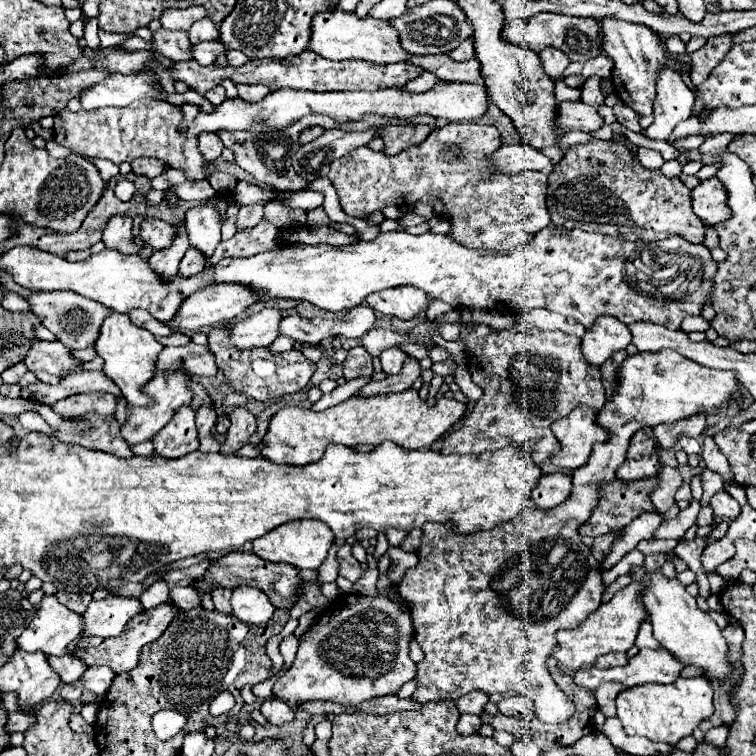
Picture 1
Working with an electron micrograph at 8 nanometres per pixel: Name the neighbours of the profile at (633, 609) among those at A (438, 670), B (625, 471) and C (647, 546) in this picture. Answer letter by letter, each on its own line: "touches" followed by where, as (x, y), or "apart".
A: touches (572, 627)
B: apart
C: apart

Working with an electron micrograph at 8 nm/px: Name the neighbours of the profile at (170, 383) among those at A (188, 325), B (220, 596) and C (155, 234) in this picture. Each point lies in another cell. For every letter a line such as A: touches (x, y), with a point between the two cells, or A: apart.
A: apart
B: apart
C: apart

